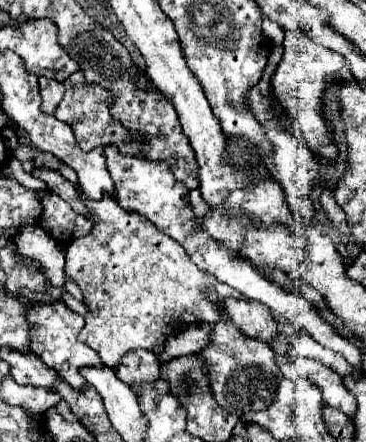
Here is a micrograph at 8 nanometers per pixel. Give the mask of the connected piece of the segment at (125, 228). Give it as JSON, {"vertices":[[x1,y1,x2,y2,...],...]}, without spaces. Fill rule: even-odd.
{"vertices":[[109,193,101,201,89,201,85,195,81,199,95,219,95,225,87,237,75,239,65,249,65,273,79,285,87,307,79,341,97,351,107,367,117,367,129,351,153,351,161,347,171,329,183,323,217,321,219,307,207,299,207,287,217,289,221,305,227,297,241,297,235,289,197,269,177,241,165,237,145,217,121,209]]}

